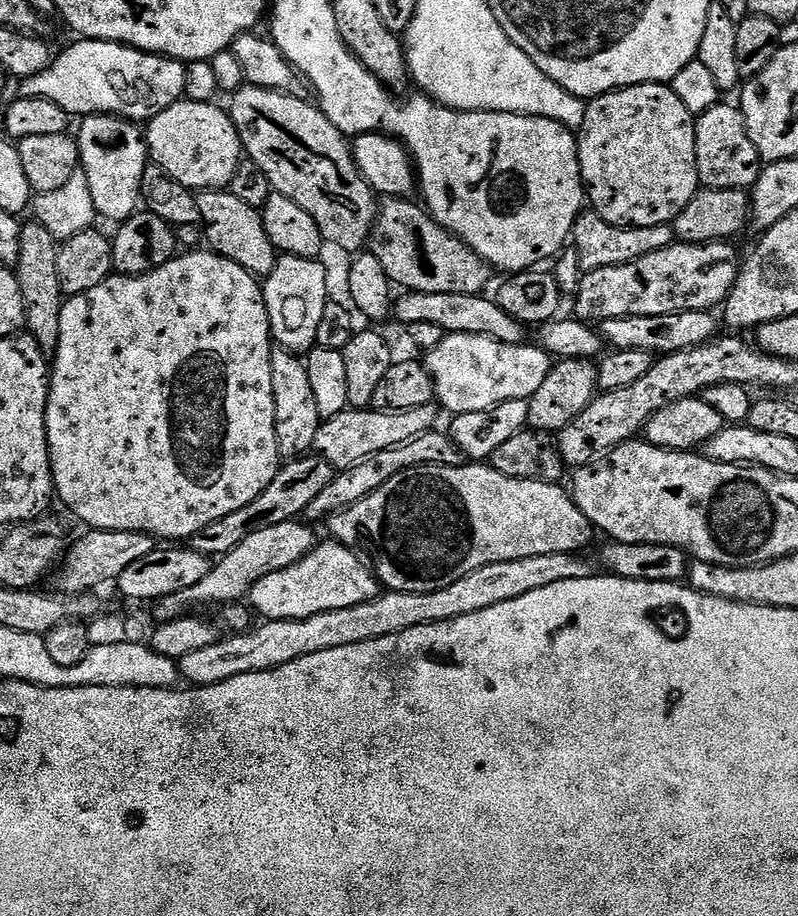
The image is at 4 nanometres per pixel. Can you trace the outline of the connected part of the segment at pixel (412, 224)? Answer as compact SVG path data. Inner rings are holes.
M388 198L379 205L376 220L372 223L372 231L367 247L382 262L382 270L388 275L393 285L409 292L425 292L426 294L470 294L481 295L485 291L488 279L494 275L493 269L485 264L475 252L461 244L452 233L441 228L419 203L411 204L408 198Z

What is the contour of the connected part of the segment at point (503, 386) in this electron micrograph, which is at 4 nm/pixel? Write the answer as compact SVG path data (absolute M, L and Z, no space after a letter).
M447 333L442 342L434 350L425 353L424 365L435 383L437 403L449 411L451 415L462 413L488 412L496 405L507 400L526 400L546 382L546 374L550 374L554 360L547 352L535 343L507 344L498 342L489 336L472 334Z

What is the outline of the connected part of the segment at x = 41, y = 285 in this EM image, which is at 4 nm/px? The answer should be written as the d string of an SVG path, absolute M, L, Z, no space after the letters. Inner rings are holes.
M35 222L25 223L20 229L20 253L14 266L18 286L22 288L22 302L26 302L26 332L46 354L55 353L60 333L62 306L66 299L58 282L58 241Z

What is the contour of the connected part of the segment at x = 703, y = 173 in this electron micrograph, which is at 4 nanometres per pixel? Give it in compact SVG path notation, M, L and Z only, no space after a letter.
M727 102L716 104L696 117L696 161L700 183L704 188L751 189L760 177L762 161L750 134L744 125L744 115L739 107L732 108Z

